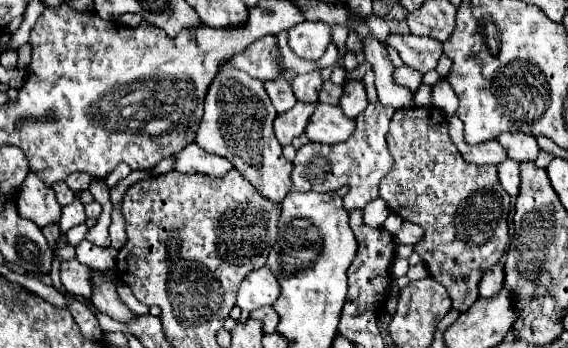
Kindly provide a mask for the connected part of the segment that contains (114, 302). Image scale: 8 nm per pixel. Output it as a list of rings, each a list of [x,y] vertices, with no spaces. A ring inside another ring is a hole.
[[[95,272],[95,290],[93,290],[93,304],[99,312],[111,316],[117,322],[133,322],[135,314],[121,302],[119,294],[115,292],[115,284],[111,278],[103,276],[103,272]]]

